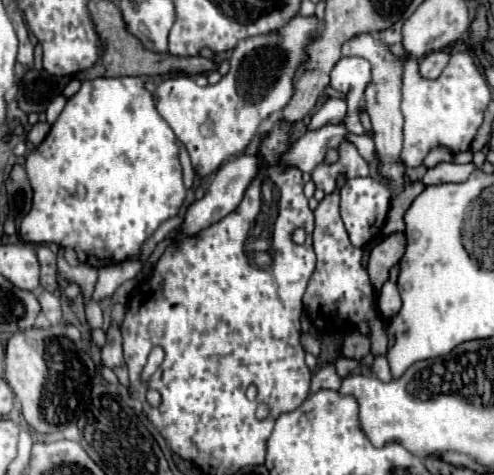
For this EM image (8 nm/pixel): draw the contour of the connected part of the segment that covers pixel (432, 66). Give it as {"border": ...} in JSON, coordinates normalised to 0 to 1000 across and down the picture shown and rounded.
{"border":[[[877,107],[848,133],[848,149],[852,149],[856,162],[881,166],[881,162],[893,158],[893,149],[905,141],[905,133],[909,133],[905,107]]]}

